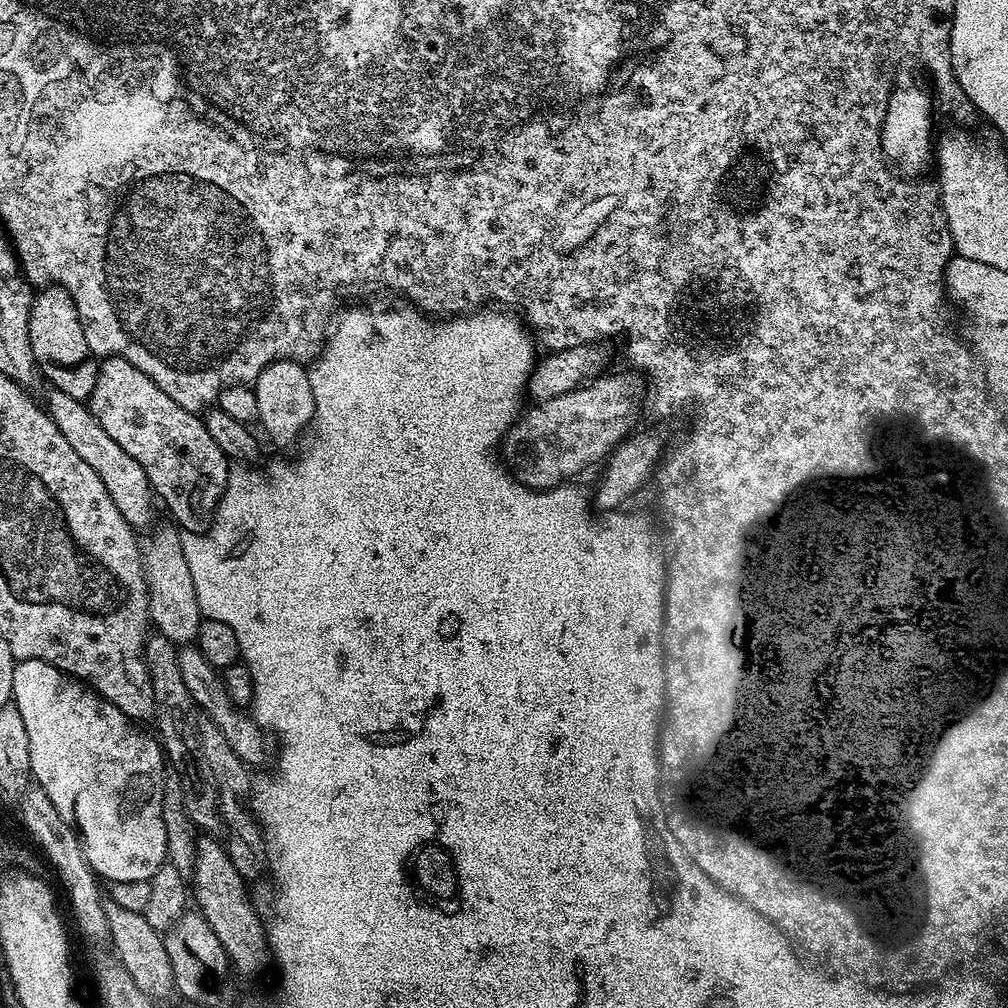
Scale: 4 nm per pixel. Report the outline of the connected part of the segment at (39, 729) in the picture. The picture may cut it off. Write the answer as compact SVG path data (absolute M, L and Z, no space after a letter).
M21 660L13 670L13 688L11 703L16 705L18 714L22 714L22 722L26 725L26 735L30 738L30 773L31 779L54 802L59 812L70 814L74 821L74 827L79 835L81 844L84 845L84 856L89 866L101 881L108 880L112 884L118 882L142 882L150 881L156 871L162 867L168 859L166 850L166 822L162 822L162 798L164 797L164 774L166 771L166 756L162 751L162 744L155 735L147 736L139 723L133 722L129 716L122 714L111 702L97 696L91 688L81 681L71 677L66 672L60 672L52 664L41 660Z

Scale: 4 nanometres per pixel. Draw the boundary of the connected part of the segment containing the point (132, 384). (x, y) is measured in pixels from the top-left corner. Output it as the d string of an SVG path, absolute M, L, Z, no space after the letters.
M111 356L105 359L99 365L96 373L96 381L94 382L94 390L90 397L90 407L92 416L98 420L102 426L102 430L106 430L106 434L110 434L110 438L114 438L114 442L118 442L118 446L122 446L122 450L126 450L126 454L130 454L130 458L134 458L134 462L138 462L138 466L142 466L148 475L148 484L152 488L153 493L162 503L168 507L168 512L177 520L175 523L179 525L184 532L194 532L203 534L212 527L212 520L216 517L216 507L220 505L220 500L224 497L226 490L226 482L230 471L230 461L224 455L224 451L218 446L218 442L214 442L214 438L210 438L210 430L206 430L203 419L197 413L187 412L182 406L178 406L178 402L174 402L165 392L154 383L146 374L142 374L142 370L138 370L130 362L121 359L120 356Z

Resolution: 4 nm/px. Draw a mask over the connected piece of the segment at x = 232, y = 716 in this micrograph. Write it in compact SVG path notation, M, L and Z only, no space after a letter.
M194 644L181 647L177 651L176 658L182 674L182 682L185 683L186 690L190 691L193 705L199 709L201 707L202 709L200 710L203 715L210 717L214 722L214 726L218 726L218 730L224 735L226 742L230 742L230 750L234 750L234 754L238 754L241 762L249 766L255 766L255 764L266 763L271 756L273 759L273 741L266 735L265 729L259 728L251 715L245 714L239 707L234 705L228 696L227 686L223 677L217 669L212 668L202 658L200 649Z

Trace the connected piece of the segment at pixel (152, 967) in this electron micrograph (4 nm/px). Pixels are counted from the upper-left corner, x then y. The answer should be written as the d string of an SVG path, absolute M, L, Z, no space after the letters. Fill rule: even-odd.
M110 898L104 900L104 909L108 923L107 939L112 940L112 948L117 956L115 959L120 967L126 970L126 974L130 974L130 978L134 978L134 986L138 986L138 990L142 990L142 994L146 994L153 1002L173 995L174 971L171 969L162 933L150 926L143 912L122 910L122 906Z

